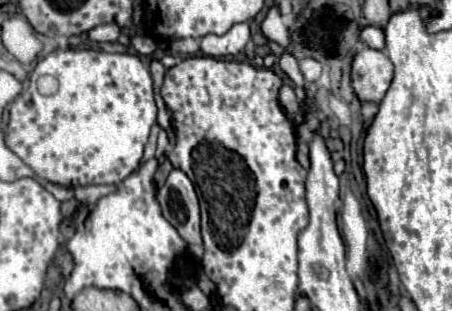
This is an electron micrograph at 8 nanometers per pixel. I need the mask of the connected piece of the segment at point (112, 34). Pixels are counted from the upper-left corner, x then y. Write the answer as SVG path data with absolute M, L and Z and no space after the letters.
M116 23L98 25L98 27L94 27L94 29L88 33L88 37L90 37L92 41L110 41L110 43L114 43L114 41L118 39L118 35L120 35L120 27L118 27Z

